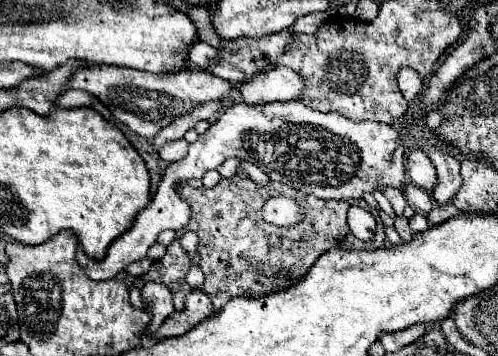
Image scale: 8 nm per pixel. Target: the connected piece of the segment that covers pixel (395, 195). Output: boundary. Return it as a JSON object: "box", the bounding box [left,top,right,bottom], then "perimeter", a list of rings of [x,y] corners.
{"box":[384,188,406,216],"perimeter":[[[384,188],[384,196],[390,200],[396,216],[400,216],[404,212],[404,208],[406,208],[406,198],[404,198],[402,190],[398,190],[398,188]]]}

